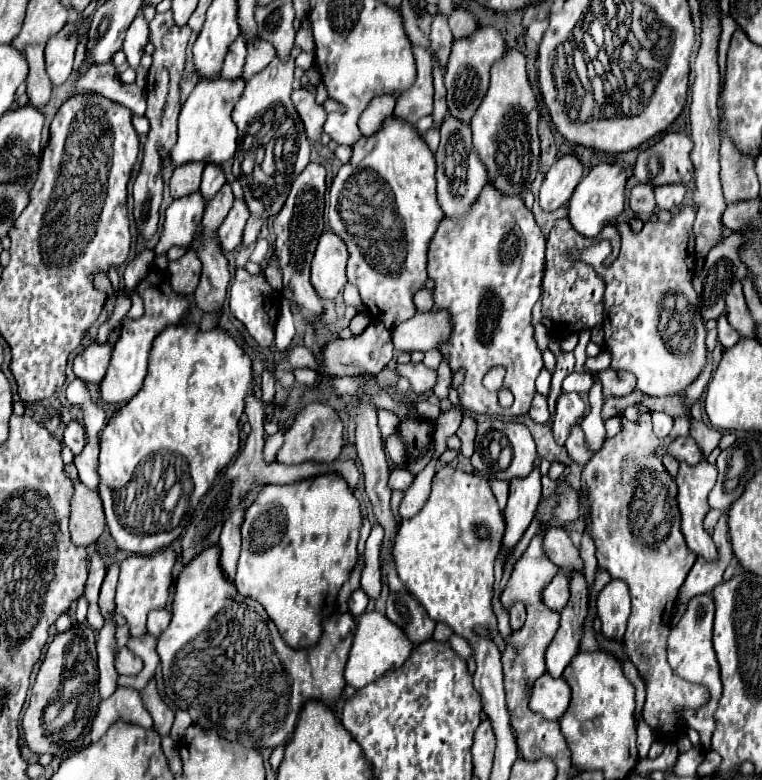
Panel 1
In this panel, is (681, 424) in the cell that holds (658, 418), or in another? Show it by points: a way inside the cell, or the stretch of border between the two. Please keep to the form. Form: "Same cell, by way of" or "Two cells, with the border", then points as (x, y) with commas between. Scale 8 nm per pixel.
Two cells, with the border (661, 439), (666, 438), (668, 435), (671, 434), (673, 418)

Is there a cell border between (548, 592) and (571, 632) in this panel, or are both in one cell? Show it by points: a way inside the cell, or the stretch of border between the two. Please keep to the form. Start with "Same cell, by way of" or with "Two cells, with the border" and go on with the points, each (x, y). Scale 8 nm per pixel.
Two cells, with the border (560, 612), (565, 608), (565, 605), (567, 605), (567, 603), (569, 602), (570, 575)

